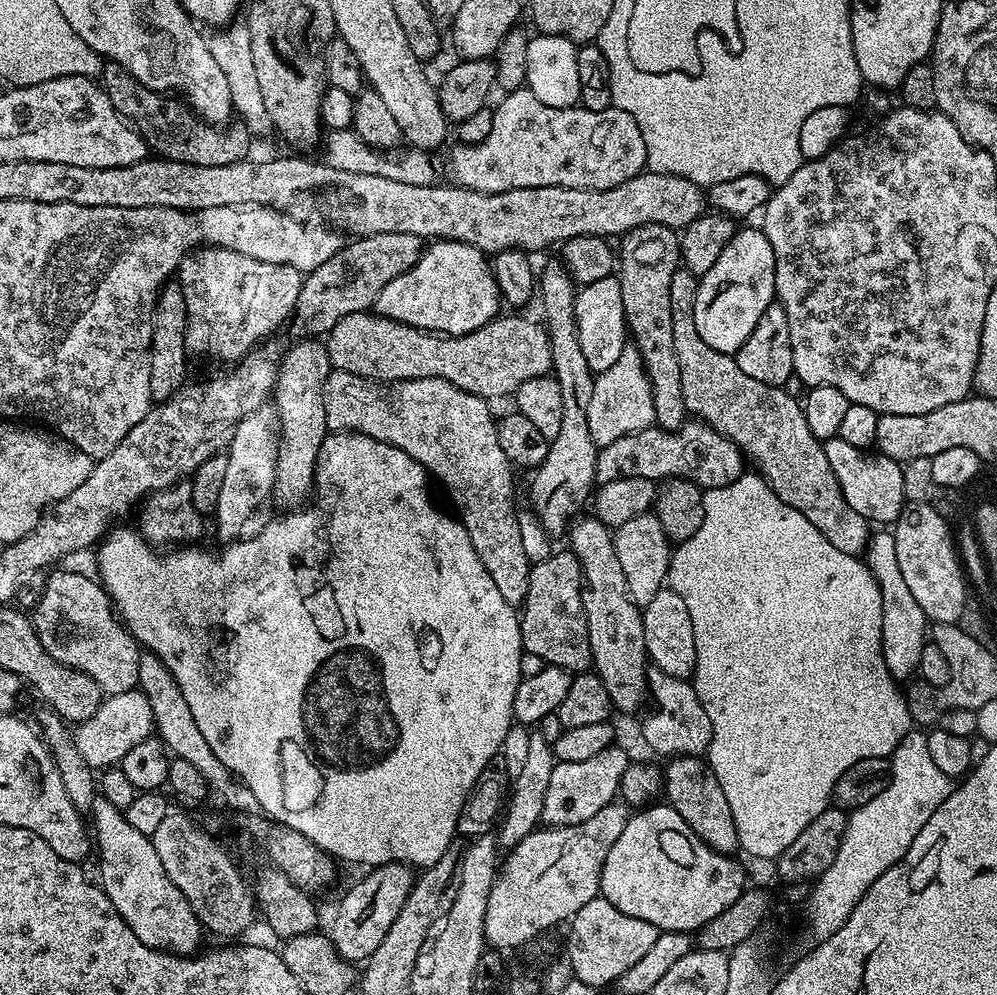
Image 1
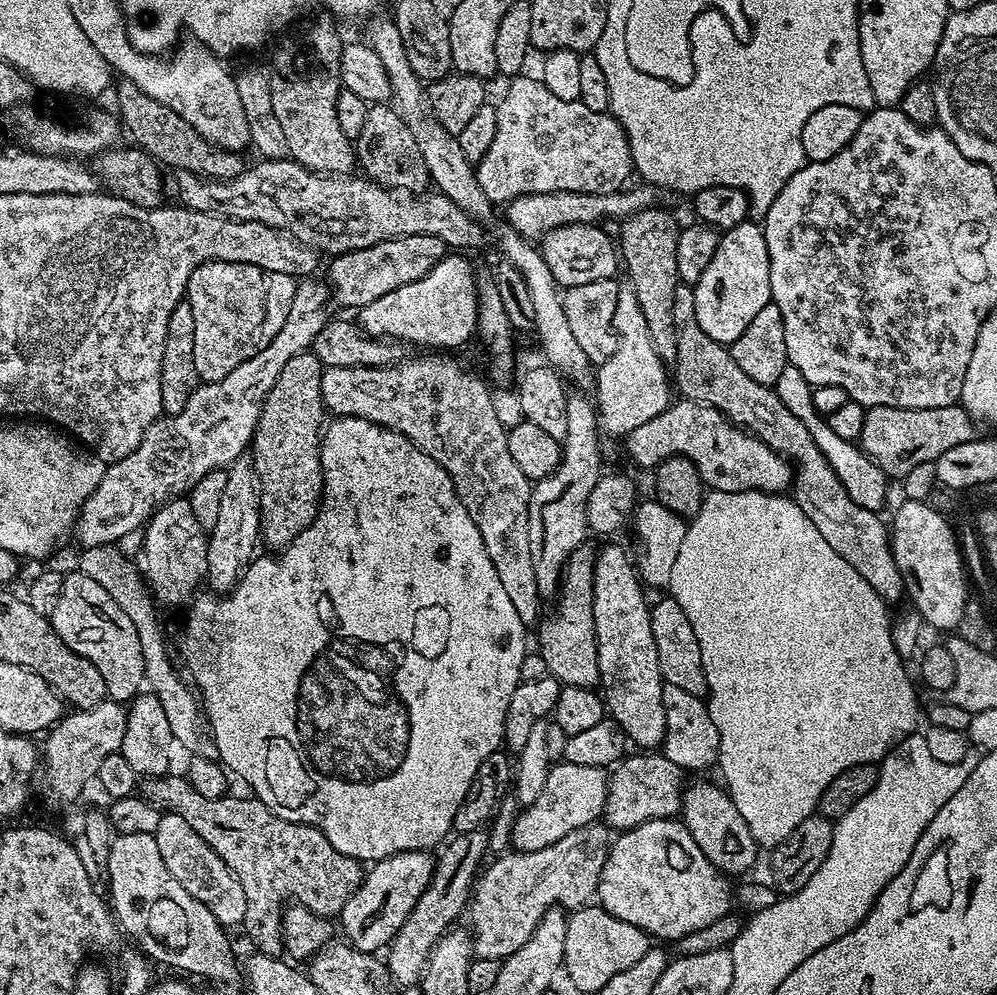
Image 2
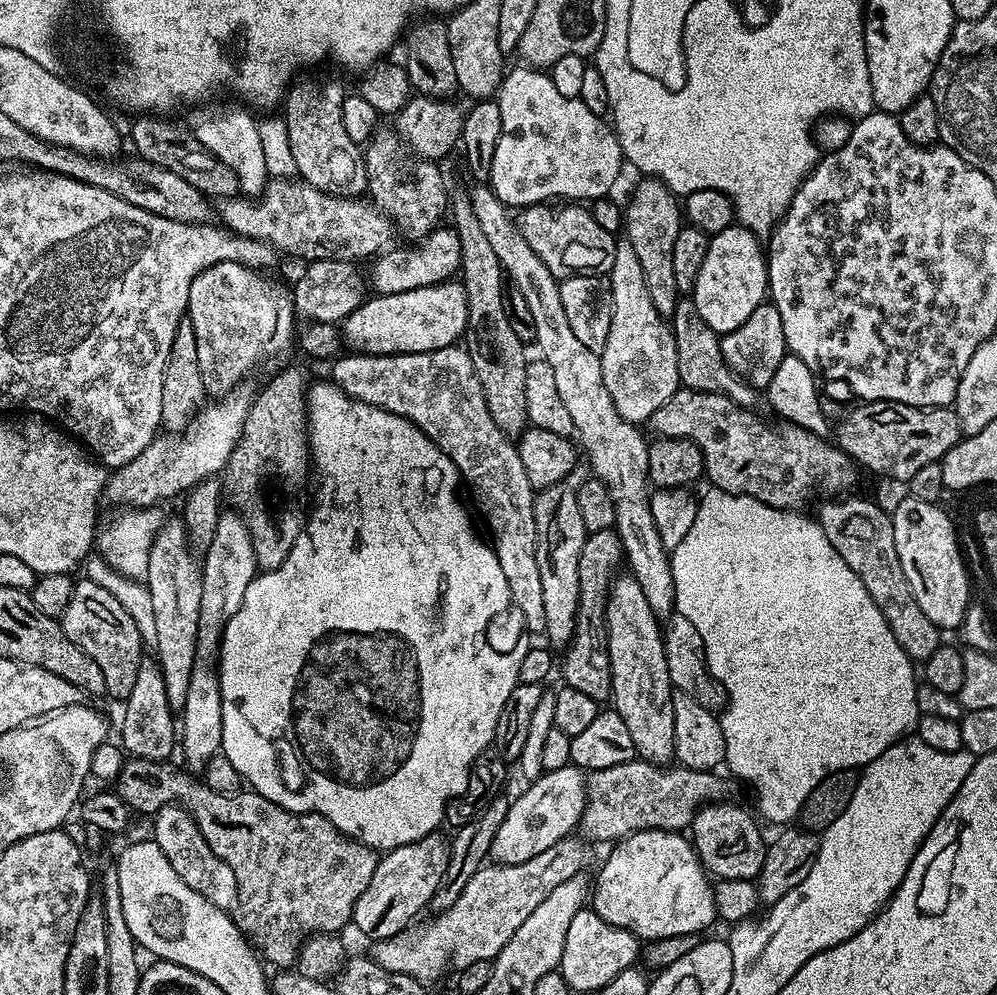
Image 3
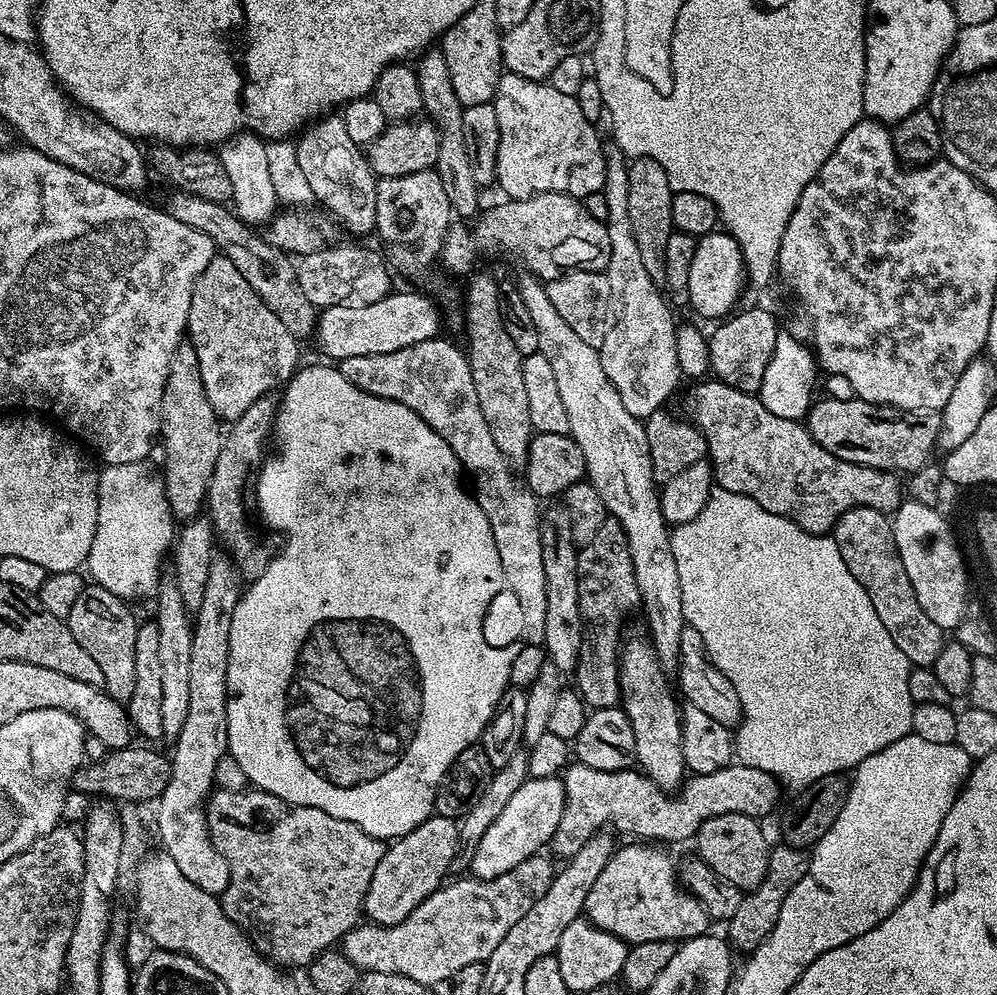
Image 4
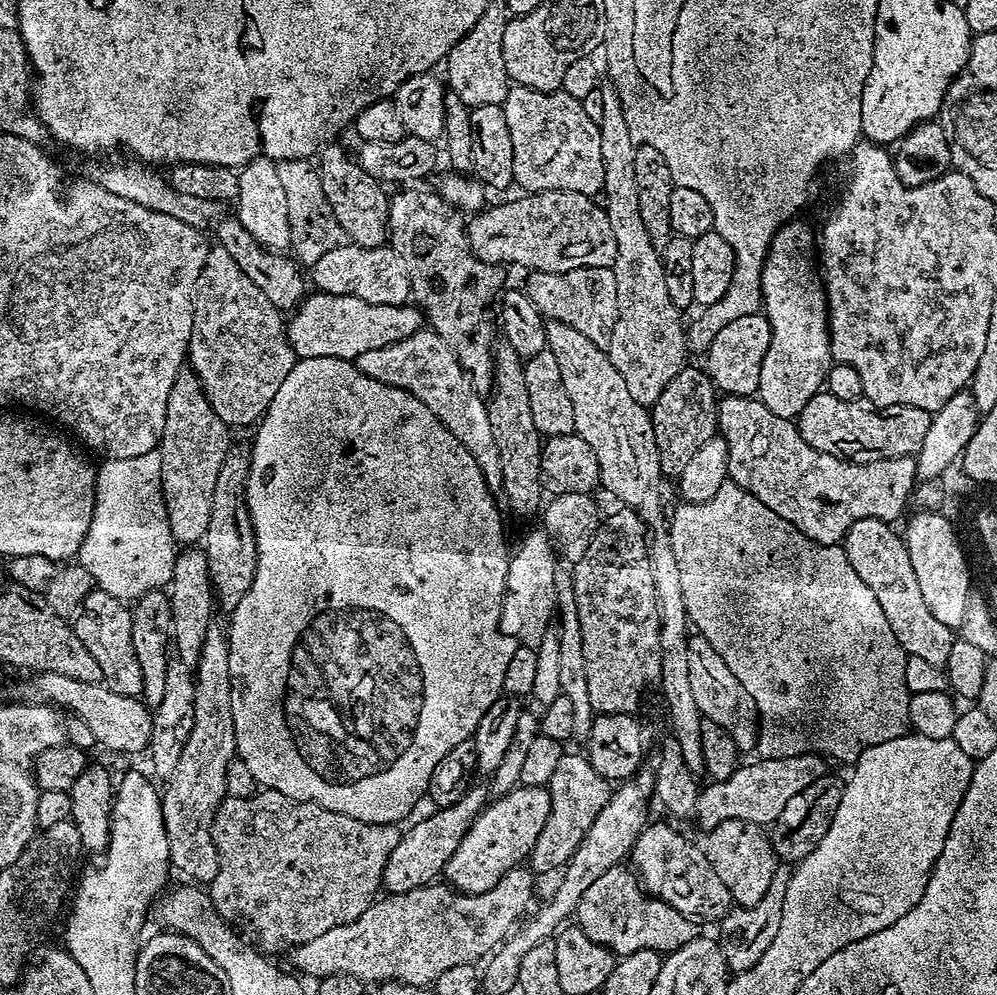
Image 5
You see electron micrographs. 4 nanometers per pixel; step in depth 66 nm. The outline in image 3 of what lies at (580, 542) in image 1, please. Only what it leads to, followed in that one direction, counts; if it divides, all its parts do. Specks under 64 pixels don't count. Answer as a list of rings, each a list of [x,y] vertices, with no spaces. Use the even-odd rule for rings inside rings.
[[[630,572],[619,573],[612,581],[605,612],[607,656],[610,658],[613,711],[629,727],[636,755],[651,764],[669,765],[675,757],[675,696],[667,669],[662,626],[653,614],[642,586]]]

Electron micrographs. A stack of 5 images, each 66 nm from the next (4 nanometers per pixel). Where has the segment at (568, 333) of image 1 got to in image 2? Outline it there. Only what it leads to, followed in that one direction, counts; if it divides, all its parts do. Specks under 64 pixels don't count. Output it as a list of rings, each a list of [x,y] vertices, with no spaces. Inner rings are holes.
[[[569,391],[566,398],[566,438],[560,450],[560,465],[554,474],[533,483],[528,503],[528,527],[533,529],[530,546],[534,549],[534,582],[538,582],[538,590],[544,598],[555,597],[559,593],[570,554],[574,554],[574,550],[581,548],[589,539],[586,502],[590,498],[590,490],[594,490],[602,475],[598,410],[593,397],[583,396],[580,392],[583,391]]]

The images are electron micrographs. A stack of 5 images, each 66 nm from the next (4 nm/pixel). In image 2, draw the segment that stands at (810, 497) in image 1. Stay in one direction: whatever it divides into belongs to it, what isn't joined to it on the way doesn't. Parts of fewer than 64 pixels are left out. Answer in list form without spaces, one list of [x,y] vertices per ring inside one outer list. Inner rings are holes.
[[[681,282],[674,290],[674,330],[676,331],[676,359],[674,361],[674,388],[686,400],[699,400],[702,404],[714,406],[724,413],[732,423],[746,432],[758,437],[764,444],[790,458],[794,469],[790,485],[791,499],[818,526],[818,534],[830,542],[831,548],[882,597],[885,602],[904,600],[904,579],[894,562],[894,554],[890,543],[890,528],[879,519],[877,513],[866,510],[846,494],[842,482],[838,482],[838,474],[826,462],[822,450],[814,442],[810,430],[786,410],[782,398],[778,398],[775,387],[754,382],[734,362],[731,351],[725,345],[714,342],[702,326],[698,326],[698,318],[694,314],[693,285]]]

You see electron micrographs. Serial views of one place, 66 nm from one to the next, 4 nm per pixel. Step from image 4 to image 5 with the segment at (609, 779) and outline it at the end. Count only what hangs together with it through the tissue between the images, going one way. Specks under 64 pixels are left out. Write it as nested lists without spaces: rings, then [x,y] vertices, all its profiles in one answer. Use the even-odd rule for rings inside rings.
[[[813,751],[803,754],[780,754],[777,760],[741,763],[730,778],[712,780],[699,789],[694,820],[700,823],[701,829],[704,830],[731,820],[771,826],[776,823],[778,814],[782,814],[786,802],[794,798],[794,794],[802,794],[802,790],[806,790],[810,782],[826,775],[824,763],[825,757]],[[565,754],[546,787],[550,794],[550,814],[546,818],[546,826],[542,826],[542,834],[538,834],[538,842],[534,842],[530,857],[531,871],[536,874],[563,869],[613,793],[609,781],[596,773],[584,754]]]

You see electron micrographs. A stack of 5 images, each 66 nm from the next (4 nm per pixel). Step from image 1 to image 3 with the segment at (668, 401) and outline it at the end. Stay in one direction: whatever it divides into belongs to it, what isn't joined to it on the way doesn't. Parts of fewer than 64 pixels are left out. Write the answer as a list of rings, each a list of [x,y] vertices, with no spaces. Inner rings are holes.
[[[650,176],[641,180],[641,184],[633,190],[628,200],[628,209],[624,212],[623,235],[630,246],[634,246],[634,254],[638,254],[654,310],[658,310],[662,317],[671,318],[676,303],[682,298],[678,282],[674,279],[674,242],[682,227],[682,204],[676,193],[669,190],[661,180]]]

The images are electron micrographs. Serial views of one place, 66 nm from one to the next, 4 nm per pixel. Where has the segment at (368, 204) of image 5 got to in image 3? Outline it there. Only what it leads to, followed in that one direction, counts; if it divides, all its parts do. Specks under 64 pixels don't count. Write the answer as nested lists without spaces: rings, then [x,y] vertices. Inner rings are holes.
[[[300,80],[287,89],[282,101],[282,119],[290,134],[290,150],[294,153],[296,176],[323,192],[353,198],[367,191],[367,168],[361,145],[346,134],[342,123],[342,102],[346,89],[336,80],[319,84],[316,80]]]

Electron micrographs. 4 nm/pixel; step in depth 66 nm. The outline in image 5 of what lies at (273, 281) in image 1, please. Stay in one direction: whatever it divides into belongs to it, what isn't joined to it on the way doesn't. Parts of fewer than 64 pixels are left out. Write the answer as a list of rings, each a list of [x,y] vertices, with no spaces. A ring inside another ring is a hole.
[[[212,246],[198,274],[192,313],[194,326],[186,360],[200,380],[214,414],[232,430],[255,425],[298,359],[288,342],[281,309],[273,306],[266,294],[242,274],[238,262],[224,248]]]

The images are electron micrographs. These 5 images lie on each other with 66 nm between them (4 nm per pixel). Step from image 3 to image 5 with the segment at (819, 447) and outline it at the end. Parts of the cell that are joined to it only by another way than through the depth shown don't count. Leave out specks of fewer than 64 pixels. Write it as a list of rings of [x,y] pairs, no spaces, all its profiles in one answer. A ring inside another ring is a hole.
[[[724,396],[723,399],[719,401],[716,410],[716,418],[718,421],[719,435],[724,437],[724,441],[728,447],[728,480],[733,484],[737,484],[742,490],[754,494],[754,498],[758,498],[758,502],[762,502],[762,506],[774,510],[774,514],[778,514],[778,518],[782,518],[787,524],[794,525],[797,532],[799,532],[801,536],[805,536],[807,540],[811,540],[813,544],[840,544],[841,541],[843,541],[844,535],[850,530],[850,526],[854,526],[854,524],[862,518],[878,518],[879,520],[896,522],[896,519],[903,514],[904,507],[909,507],[912,489],[915,488],[918,483],[916,479],[915,456],[886,458],[878,462],[859,464],[853,460],[844,460],[841,456],[826,454],[822,450],[814,450],[814,446],[810,446],[810,442],[806,442],[806,438],[802,438],[795,419],[787,420],[778,414],[774,414],[774,410],[767,408],[760,399],[751,396]]]

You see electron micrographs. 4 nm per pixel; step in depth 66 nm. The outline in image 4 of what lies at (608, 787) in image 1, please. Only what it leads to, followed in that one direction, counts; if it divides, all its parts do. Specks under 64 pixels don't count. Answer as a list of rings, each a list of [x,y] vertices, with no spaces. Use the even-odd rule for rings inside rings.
[[[529,778],[518,791],[510,797],[510,802],[490,822],[490,830],[482,834],[475,848],[471,849],[471,875],[478,880],[493,880],[506,870],[514,870],[522,862],[526,862],[541,850],[547,849],[552,843],[554,830],[558,830],[558,822],[562,822],[564,813],[564,782],[563,779]]]

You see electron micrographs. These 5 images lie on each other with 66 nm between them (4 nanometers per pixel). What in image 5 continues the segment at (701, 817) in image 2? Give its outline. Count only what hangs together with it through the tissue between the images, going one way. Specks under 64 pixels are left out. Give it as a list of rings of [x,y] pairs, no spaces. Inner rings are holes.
[[[731,820],[707,829],[706,836],[708,836],[708,841],[703,841],[702,844],[704,856],[714,866],[714,874],[718,874],[718,878],[722,878],[726,890],[730,890],[733,905],[749,908],[756,902],[762,902],[762,896],[766,894],[766,890],[770,890],[770,882],[778,867],[776,851],[772,848],[769,833],[761,825]]]

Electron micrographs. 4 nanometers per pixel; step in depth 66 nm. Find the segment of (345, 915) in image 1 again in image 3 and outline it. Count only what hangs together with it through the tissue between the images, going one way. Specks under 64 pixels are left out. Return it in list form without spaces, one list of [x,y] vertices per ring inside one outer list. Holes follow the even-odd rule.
[[[434,831],[426,838],[418,838],[418,842],[387,849],[377,859],[374,878],[370,878],[370,886],[362,890],[362,898],[358,898],[351,919],[354,928],[356,924],[362,935],[369,936],[369,941],[397,936],[417,919],[415,916],[424,907],[431,905],[450,858],[449,837],[440,835],[439,831]]]

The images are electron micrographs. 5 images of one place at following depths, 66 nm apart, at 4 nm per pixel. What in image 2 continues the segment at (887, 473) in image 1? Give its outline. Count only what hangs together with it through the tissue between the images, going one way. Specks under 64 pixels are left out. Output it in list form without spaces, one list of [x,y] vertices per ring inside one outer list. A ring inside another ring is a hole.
[[[791,366],[784,368],[782,378],[778,378],[774,387],[778,398],[782,398],[782,403],[786,405],[786,410],[790,410],[790,414],[794,414],[794,418],[798,418],[798,422],[802,422],[802,426],[806,426],[806,430],[810,430],[818,450],[822,450],[822,454],[826,458],[826,462],[830,462],[834,474],[838,474],[838,482],[842,482],[846,494],[850,494],[850,498],[854,498],[854,502],[858,502],[858,506],[879,513],[884,499],[888,496],[888,484],[890,484],[888,475],[865,454],[859,443],[838,438],[838,434],[834,434],[834,430],[830,430],[827,419],[821,416],[820,411],[814,406],[812,385],[806,382],[806,378],[802,378],[802,374],[798,374],[796,368]]]

